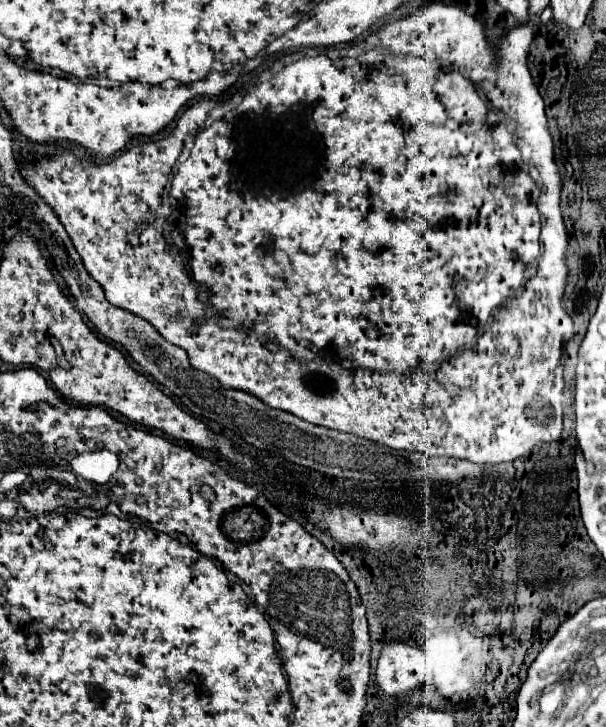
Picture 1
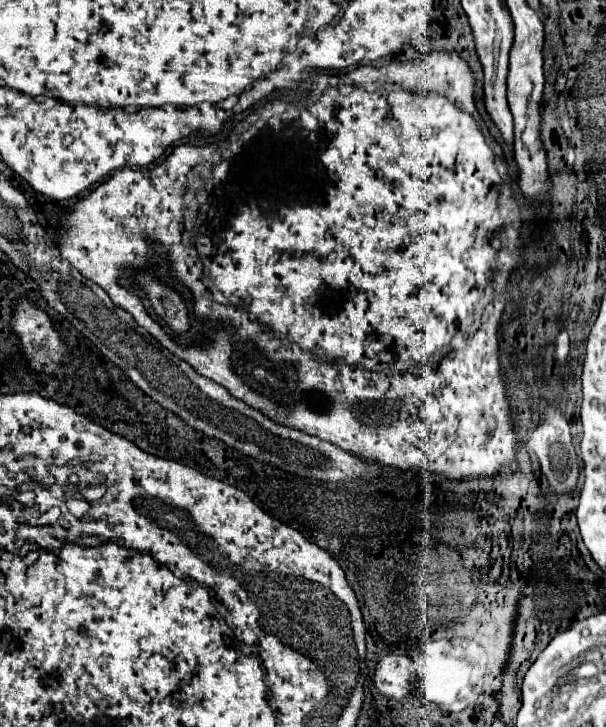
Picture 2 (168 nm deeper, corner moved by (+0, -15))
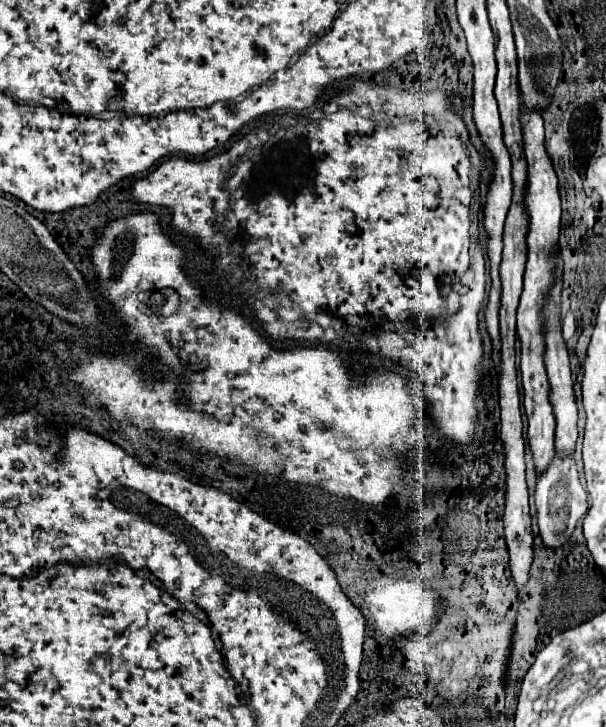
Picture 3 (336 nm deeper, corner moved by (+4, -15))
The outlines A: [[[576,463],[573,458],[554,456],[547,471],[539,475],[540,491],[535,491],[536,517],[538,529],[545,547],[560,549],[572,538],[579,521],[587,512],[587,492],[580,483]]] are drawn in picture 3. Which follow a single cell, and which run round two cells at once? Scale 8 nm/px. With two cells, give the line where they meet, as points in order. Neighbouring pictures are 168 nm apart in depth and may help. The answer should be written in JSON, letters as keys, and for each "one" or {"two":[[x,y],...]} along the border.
{"A":"one"}

